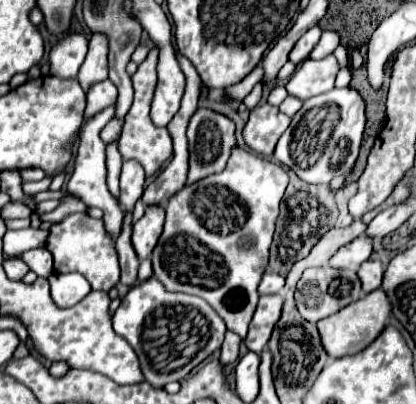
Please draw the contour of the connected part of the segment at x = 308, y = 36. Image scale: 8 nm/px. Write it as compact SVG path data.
M318 25L312 27L310 31L306 31L306 33L298 39L298 43L294 45L294 49L290 51L290 61L298 65L298 63L314 49L314 45L320 41L320 35L322 35L322 29L320 29Z

